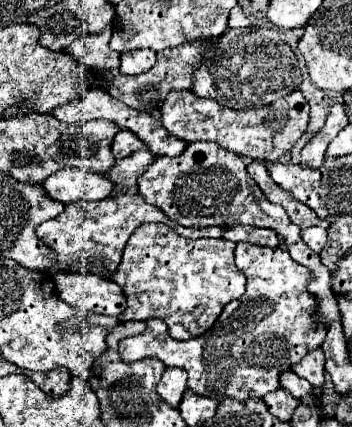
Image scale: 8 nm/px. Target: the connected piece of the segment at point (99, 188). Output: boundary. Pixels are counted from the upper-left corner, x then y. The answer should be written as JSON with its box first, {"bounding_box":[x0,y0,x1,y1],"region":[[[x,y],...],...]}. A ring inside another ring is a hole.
{"bounding_box":[42,168,114,204],"region":[[[64,168],[44,180],[42,188],[52,200],[70,204],[76,200],[104,200],[114,184],[104,174],[84,168]]]}

